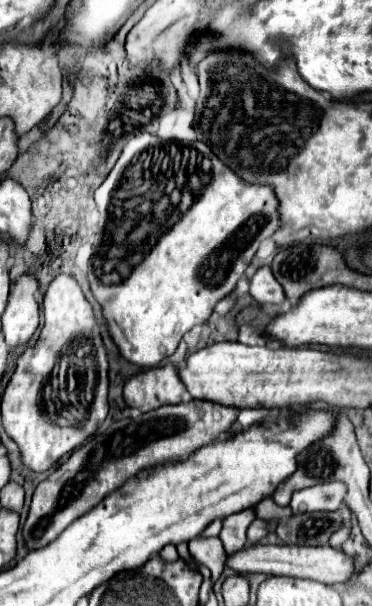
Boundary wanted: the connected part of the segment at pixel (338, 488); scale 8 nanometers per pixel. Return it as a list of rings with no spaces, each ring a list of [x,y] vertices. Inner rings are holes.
[[[340,482],[310,486],[304,490],[296,490],[292,494],[290,508],[292,514],[314,512],[314,510],[338,510],[344,494],[346,494],[346,486]]]

